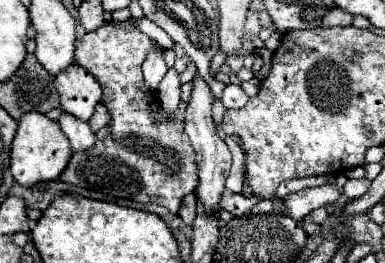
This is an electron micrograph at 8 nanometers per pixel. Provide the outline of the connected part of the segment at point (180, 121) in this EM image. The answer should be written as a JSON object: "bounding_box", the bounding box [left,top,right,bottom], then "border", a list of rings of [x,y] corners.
{"bounding_box":[58,21,198,213],"border":[[[130,21],[104,23],[76,41],[74,59],[100,83],[102,105],[112,119],[96,133],[96,143],[90,151],[72,153],[58,181],[138,203],[152,201],[178,213],[182,197],[192,193],[194,183],[198,183],[198,167],[194,163],[190,139],[184,133],[186,103],[180,101],[178,111],[168,115],[160,107],[158,95],[144,83],[142,61],[150,49],[152,39],[140,33]]]}

